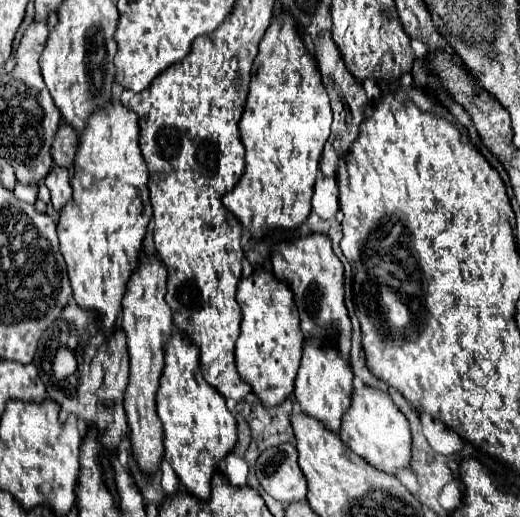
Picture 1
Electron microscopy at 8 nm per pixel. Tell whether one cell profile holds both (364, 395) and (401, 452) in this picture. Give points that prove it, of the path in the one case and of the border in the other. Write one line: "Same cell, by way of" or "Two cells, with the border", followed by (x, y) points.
Same cell, by way of (373, 412)

